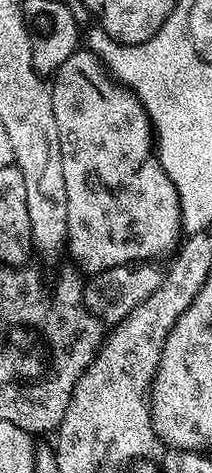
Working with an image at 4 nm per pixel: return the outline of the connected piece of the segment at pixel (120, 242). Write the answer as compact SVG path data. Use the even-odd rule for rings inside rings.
M87 47L77 48L76 53L56 69L50 81L50 92L54 123L58 123L62 176L66 179L66 253L88 275L110 267L160 259L156 257L167 258L182 241L180 196L174 183L170 183L170 175L166 175L160 165L154 148L152 120L140 100L132 90L125 89L109 73L100 57Z

